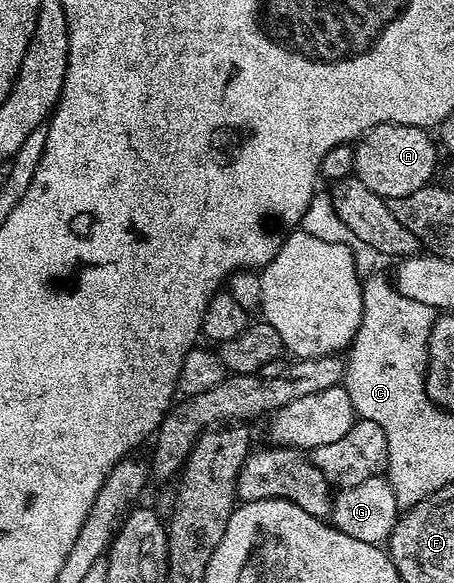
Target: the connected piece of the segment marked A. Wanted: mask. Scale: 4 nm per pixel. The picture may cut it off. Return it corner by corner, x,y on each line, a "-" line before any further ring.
379,124
366,132
354,145
355,171
354,175
373,194
382,196
390,202
393,198
405,198
405,194
413,194
413,190
421,190
432,183
431,175
435,172
435,144
431,141
432,133
426,128
405,126
404,124

